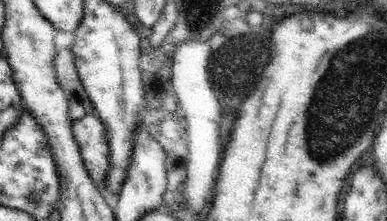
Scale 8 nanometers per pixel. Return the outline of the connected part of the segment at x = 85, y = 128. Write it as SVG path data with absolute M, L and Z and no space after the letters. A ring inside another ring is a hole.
M93 112L74 121L72 131L74 131L88 175L96 184L98 191L104 193L106 190L104 181L108 179L108 171L110 171L110 145L106 127Z

